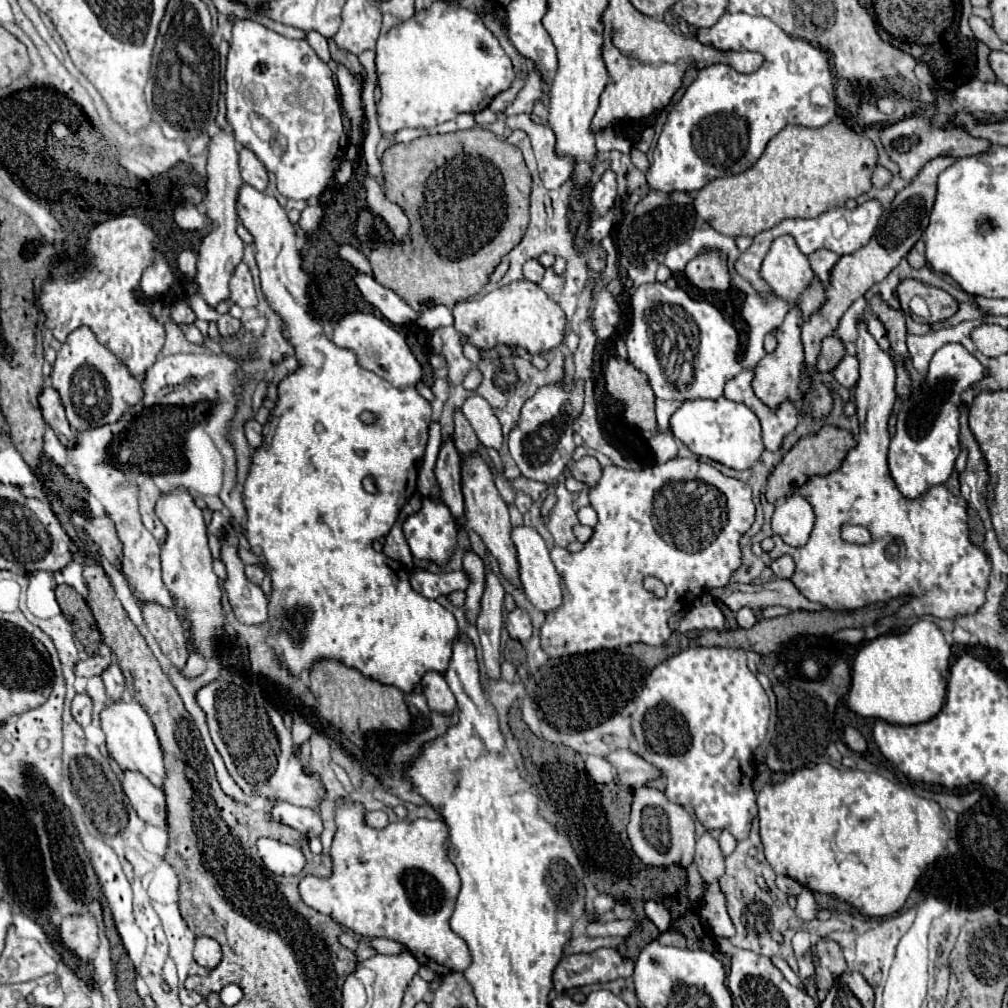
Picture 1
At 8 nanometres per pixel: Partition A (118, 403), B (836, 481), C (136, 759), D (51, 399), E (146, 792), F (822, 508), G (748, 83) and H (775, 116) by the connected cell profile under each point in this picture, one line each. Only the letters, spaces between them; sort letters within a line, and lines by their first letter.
A
B F
C
D
E
G H

